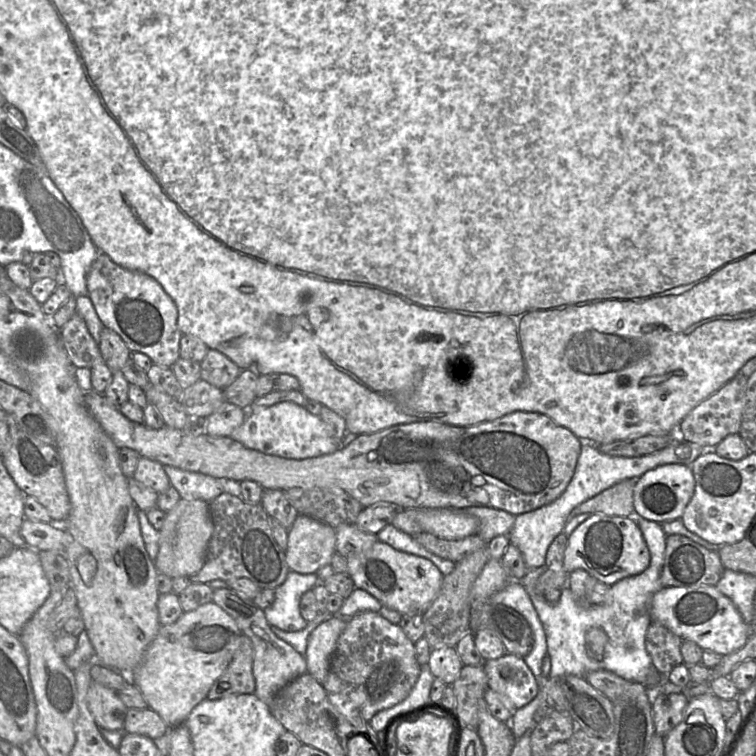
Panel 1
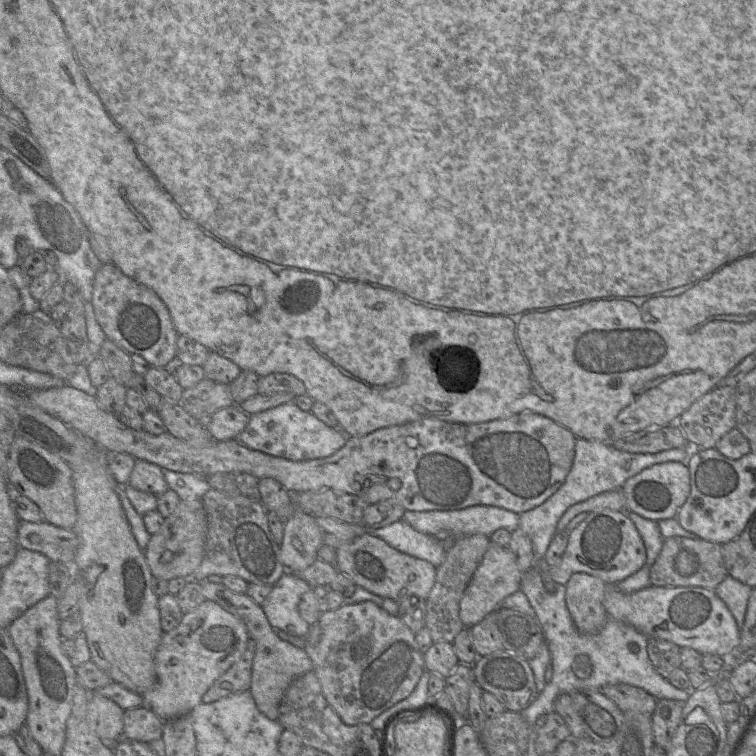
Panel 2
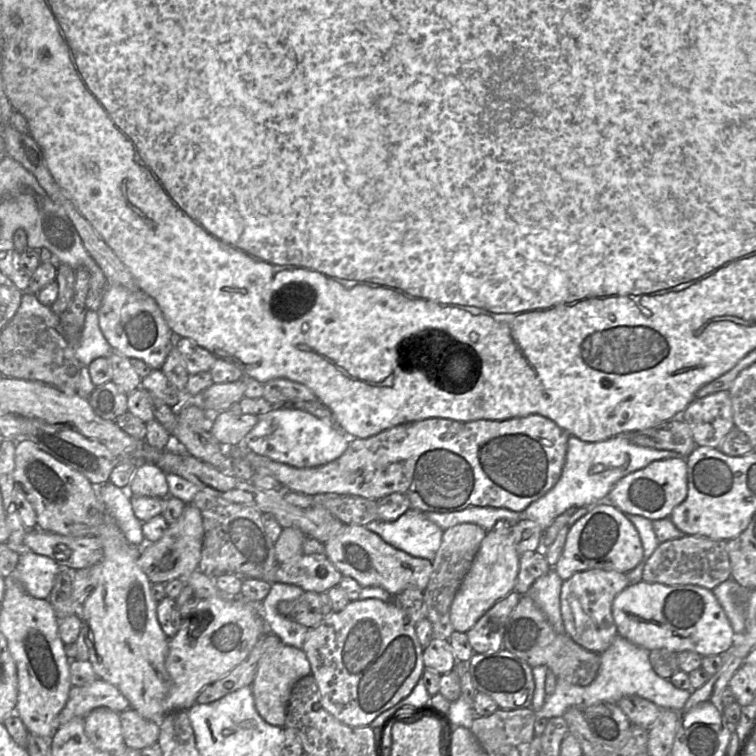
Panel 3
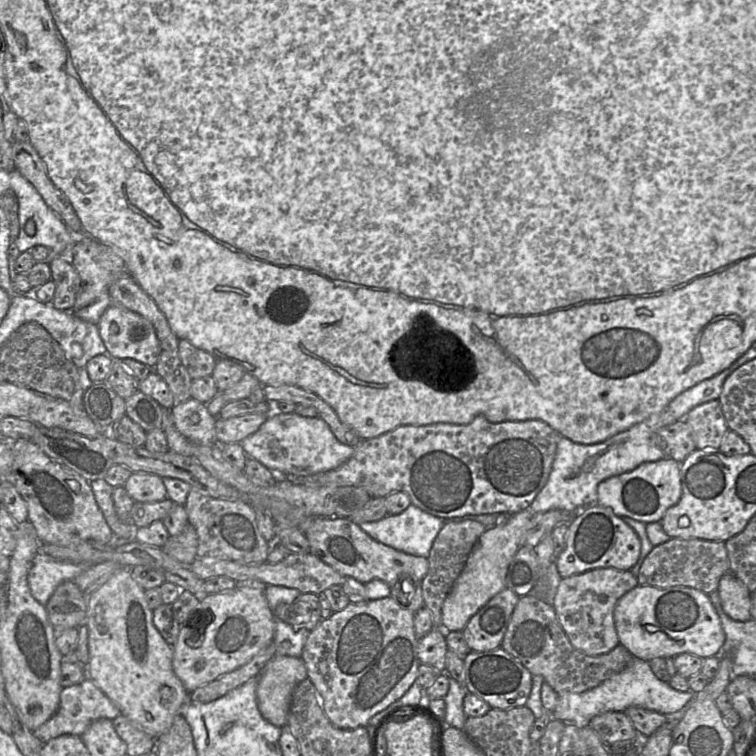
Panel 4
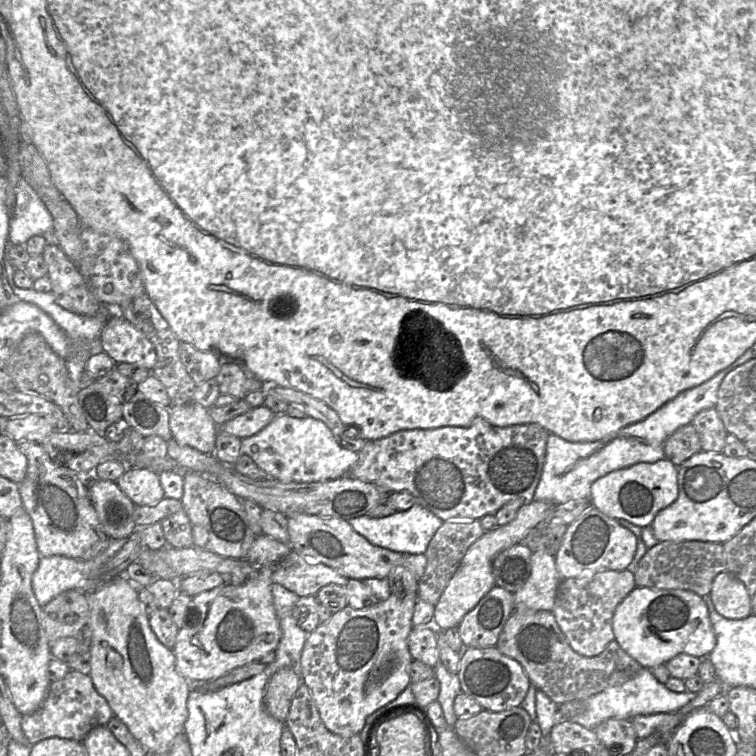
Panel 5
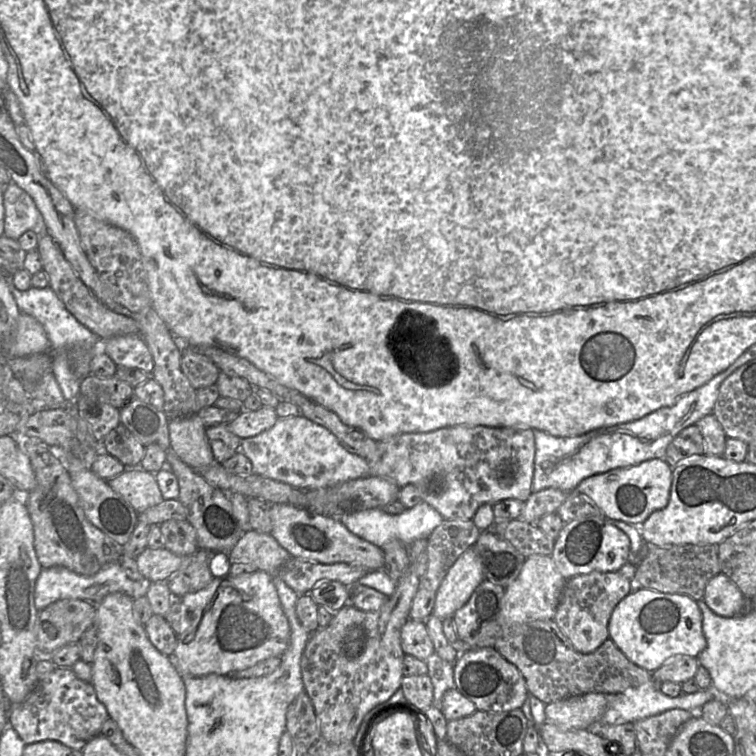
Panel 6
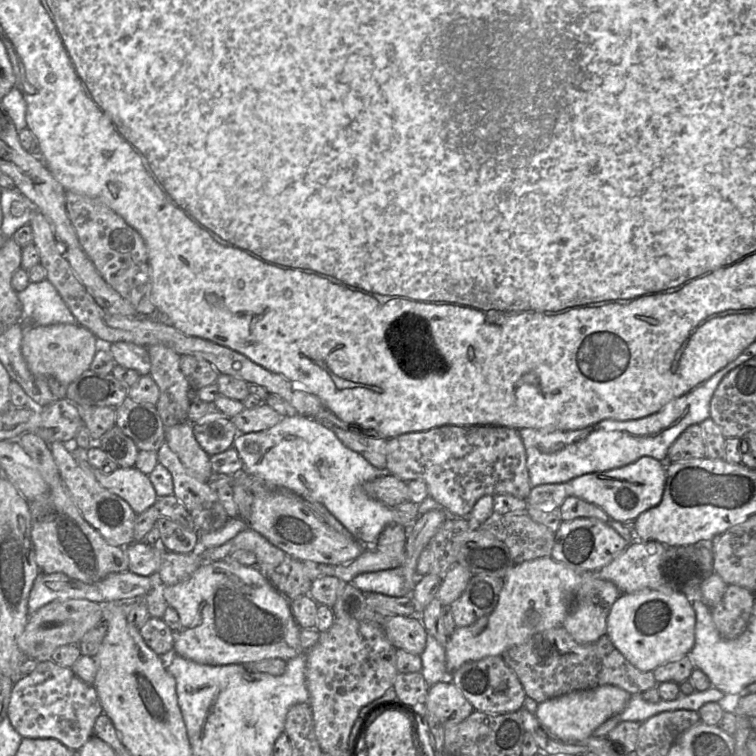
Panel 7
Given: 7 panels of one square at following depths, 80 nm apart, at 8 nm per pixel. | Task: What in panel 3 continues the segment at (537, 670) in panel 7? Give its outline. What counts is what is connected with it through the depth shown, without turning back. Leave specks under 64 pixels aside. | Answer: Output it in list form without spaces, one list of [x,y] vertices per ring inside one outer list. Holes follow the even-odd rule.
[[[522,596],[511,612],[505,627],[503,648],[523,659],[530,667],[544,665],[557,680],[578,686],[591,684],[600,667],[600,653],[586,650],[566,633],[557,633],[529,596]]]

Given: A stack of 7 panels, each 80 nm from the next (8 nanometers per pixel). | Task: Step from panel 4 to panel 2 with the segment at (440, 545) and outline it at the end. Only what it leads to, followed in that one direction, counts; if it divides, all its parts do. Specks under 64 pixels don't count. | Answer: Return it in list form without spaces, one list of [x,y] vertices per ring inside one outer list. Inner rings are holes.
[[[483,534],[465,535],[455,538],[446,546],[446,554],[442,564],[436,569],[435,584],[425,601],[426,604],[426,627],[432,637],[433,642],[453,643],[455,637],[464,630],[464,625],[459,617],[459,606],[461,598],[473,577],[477,567],[481,563],[488,547],[490,538]]]

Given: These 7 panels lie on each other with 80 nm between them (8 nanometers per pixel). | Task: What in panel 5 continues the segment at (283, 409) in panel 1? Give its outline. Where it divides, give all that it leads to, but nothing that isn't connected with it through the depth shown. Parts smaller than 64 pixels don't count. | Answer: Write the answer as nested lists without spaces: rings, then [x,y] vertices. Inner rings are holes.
[[[287,414],[275,415],[274,419],[257,434],[241,439],[241,453],[248,455],[269,477],[282,482],[321,482],[341,478],[348,474],[359,460],[358,452],[342,448],[331,430],[320,420],[312,417],[296,418]]]

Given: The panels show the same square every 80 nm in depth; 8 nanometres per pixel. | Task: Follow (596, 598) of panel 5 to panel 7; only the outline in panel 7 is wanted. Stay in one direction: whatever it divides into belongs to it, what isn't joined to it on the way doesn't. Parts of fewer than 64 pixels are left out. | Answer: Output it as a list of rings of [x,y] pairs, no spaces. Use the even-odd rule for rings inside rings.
[[[584,572],[584,581],[561,626],[579,644],[596,642],[606,634],[607,617],[621,595],[612,582],[592,572]]]

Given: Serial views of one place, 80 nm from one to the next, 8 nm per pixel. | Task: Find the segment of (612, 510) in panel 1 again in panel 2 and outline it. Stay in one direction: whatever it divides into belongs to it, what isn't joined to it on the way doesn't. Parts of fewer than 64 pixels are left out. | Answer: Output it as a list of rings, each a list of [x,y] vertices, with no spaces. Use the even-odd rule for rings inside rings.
[[[615,489],[595,495],[583,502],[572,505],[557,523],[557,532],[564,530],[567,524],[581,512],[595,512],[605,509],[627,511],[627,503],[622,489]]]

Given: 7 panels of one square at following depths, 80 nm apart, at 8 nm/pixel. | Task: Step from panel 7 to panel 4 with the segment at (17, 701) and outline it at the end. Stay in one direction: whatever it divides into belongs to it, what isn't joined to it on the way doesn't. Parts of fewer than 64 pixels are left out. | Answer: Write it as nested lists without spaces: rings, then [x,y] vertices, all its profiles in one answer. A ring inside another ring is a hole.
[[[86,677],[78,684],[62,688],[58,710],[46,723],[34,730],[33,734],[43,743],[65,734],[82,736],[93,722],[99,719],[113,720],[118,715],[120,710],[90,678]]]

